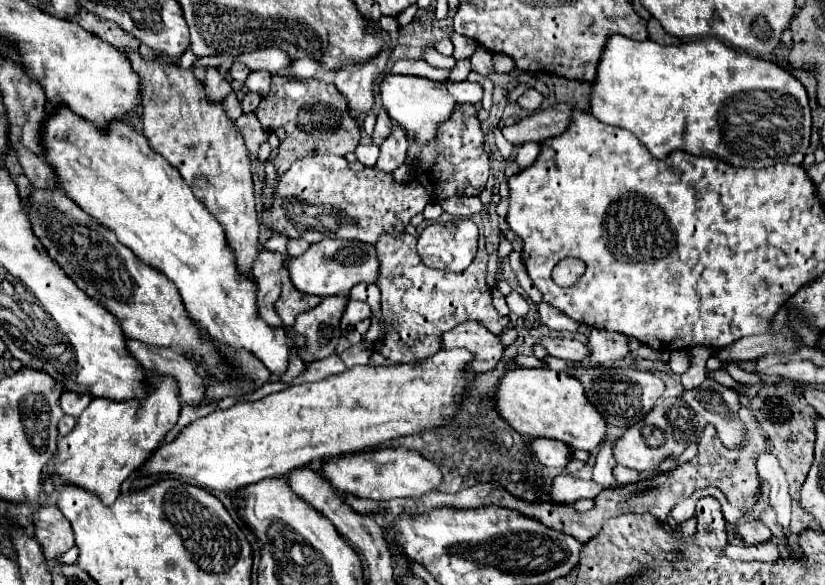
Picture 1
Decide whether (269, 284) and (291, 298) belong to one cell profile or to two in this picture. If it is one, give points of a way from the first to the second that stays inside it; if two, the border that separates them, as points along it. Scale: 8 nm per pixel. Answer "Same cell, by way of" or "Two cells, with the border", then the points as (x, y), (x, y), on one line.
Two cells, with the border (283, 269), (281, 271), (281, 294), (274, 306), (278, 316), (282, 319), (283, 325), (288, 328)

